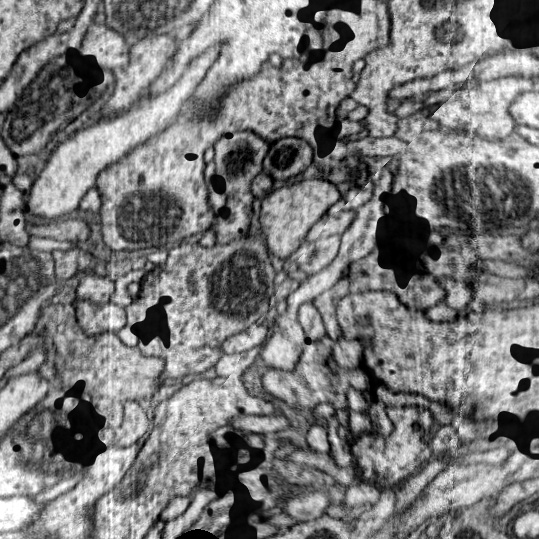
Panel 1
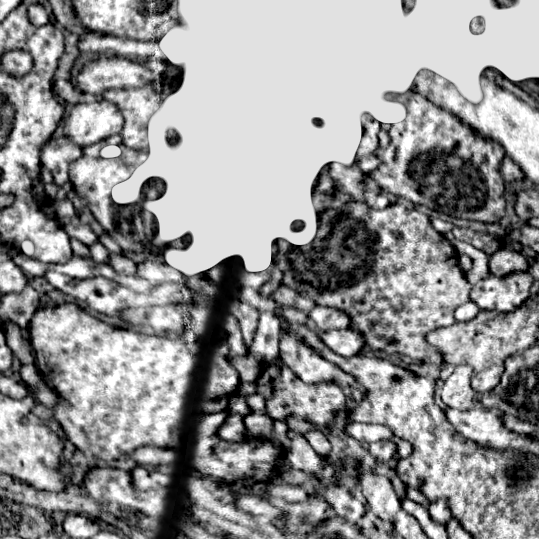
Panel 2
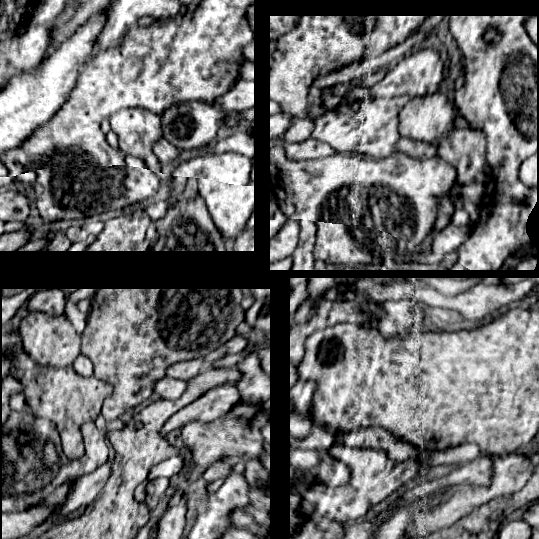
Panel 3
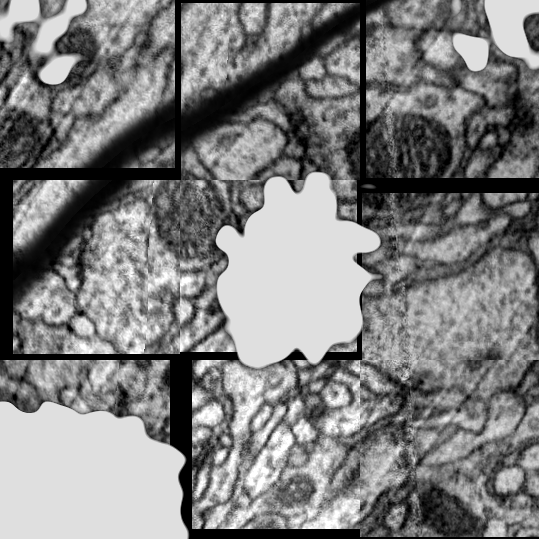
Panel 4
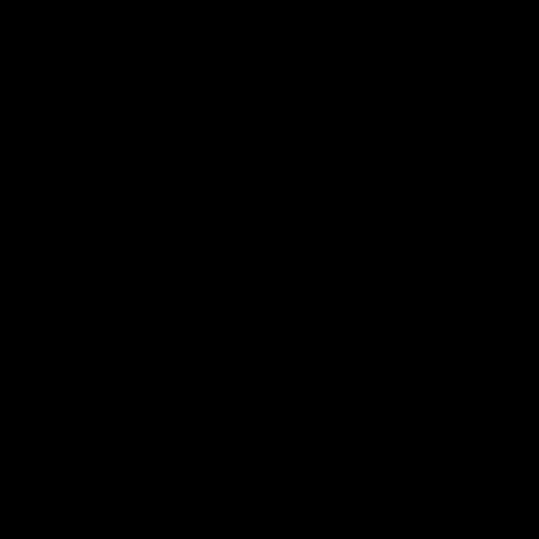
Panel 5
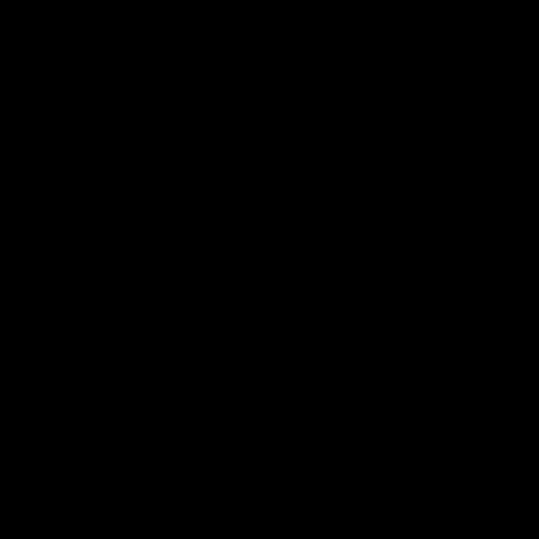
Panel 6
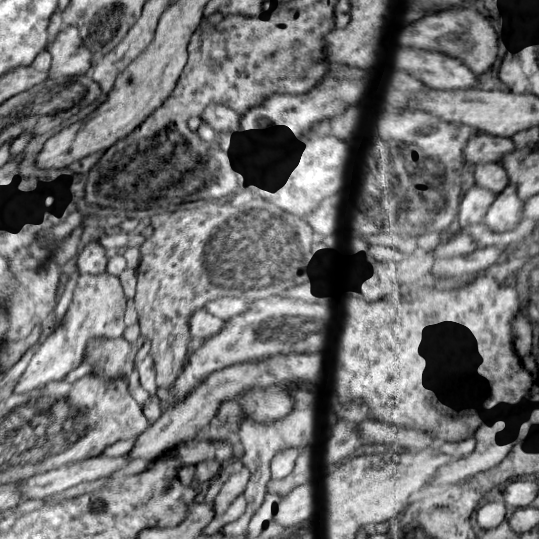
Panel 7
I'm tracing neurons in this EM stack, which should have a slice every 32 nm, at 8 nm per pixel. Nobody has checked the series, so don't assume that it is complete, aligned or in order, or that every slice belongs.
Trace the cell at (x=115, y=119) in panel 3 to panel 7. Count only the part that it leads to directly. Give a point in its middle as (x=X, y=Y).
(x=221, y=119)

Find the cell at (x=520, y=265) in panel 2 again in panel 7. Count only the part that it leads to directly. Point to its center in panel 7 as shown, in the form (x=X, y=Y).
(x=93, y=260)

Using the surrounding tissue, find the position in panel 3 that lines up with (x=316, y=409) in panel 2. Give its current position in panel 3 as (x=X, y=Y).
(x=210, y=441)

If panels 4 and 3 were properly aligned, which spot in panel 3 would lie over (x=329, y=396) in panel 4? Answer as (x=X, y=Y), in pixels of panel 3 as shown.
(x=326, y=474)

